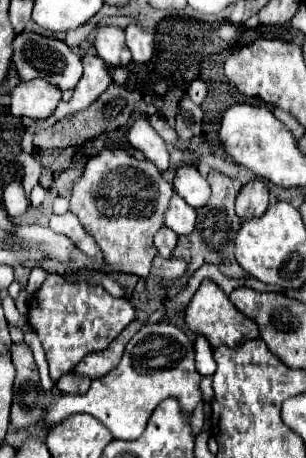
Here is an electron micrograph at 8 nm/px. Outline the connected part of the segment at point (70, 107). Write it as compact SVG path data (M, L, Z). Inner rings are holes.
M83 56L83 78L73 90L73 98L69 102L60 102L49 118L34 120L34 127L26 128L21 142L22 151L33 152L33 136L41 129L47 129L67 116L81 112L83 108L89 108L99 94L107 90L107 86L113 82L106 64L97 56Z

